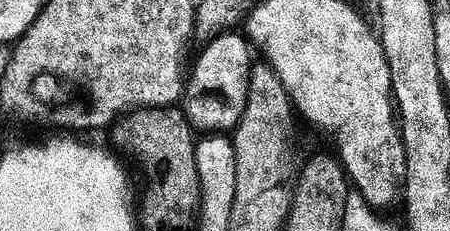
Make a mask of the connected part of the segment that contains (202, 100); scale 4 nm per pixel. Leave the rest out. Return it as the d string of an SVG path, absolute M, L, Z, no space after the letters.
M227 32L209 41L190 72L185 91L184 113L193 129L201 132L230 132L240 124L249 101L254 59L249 41L239 33Z

